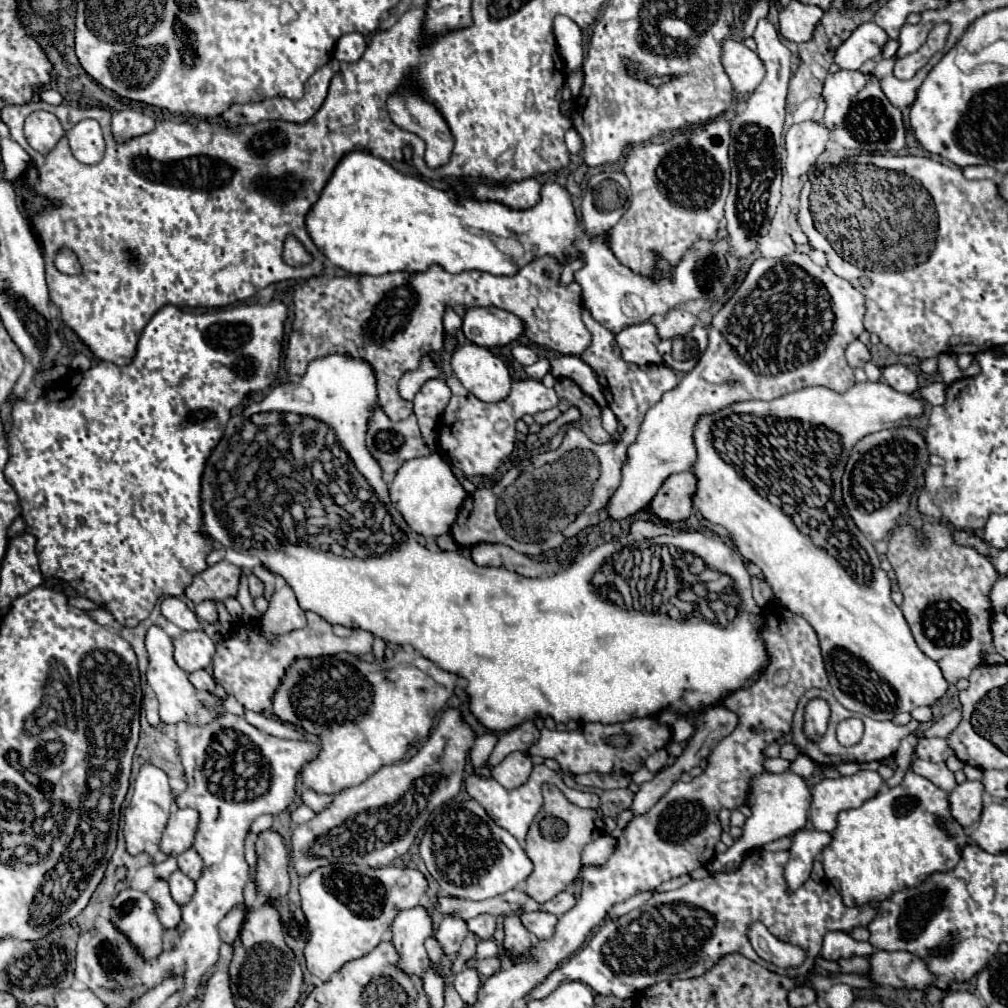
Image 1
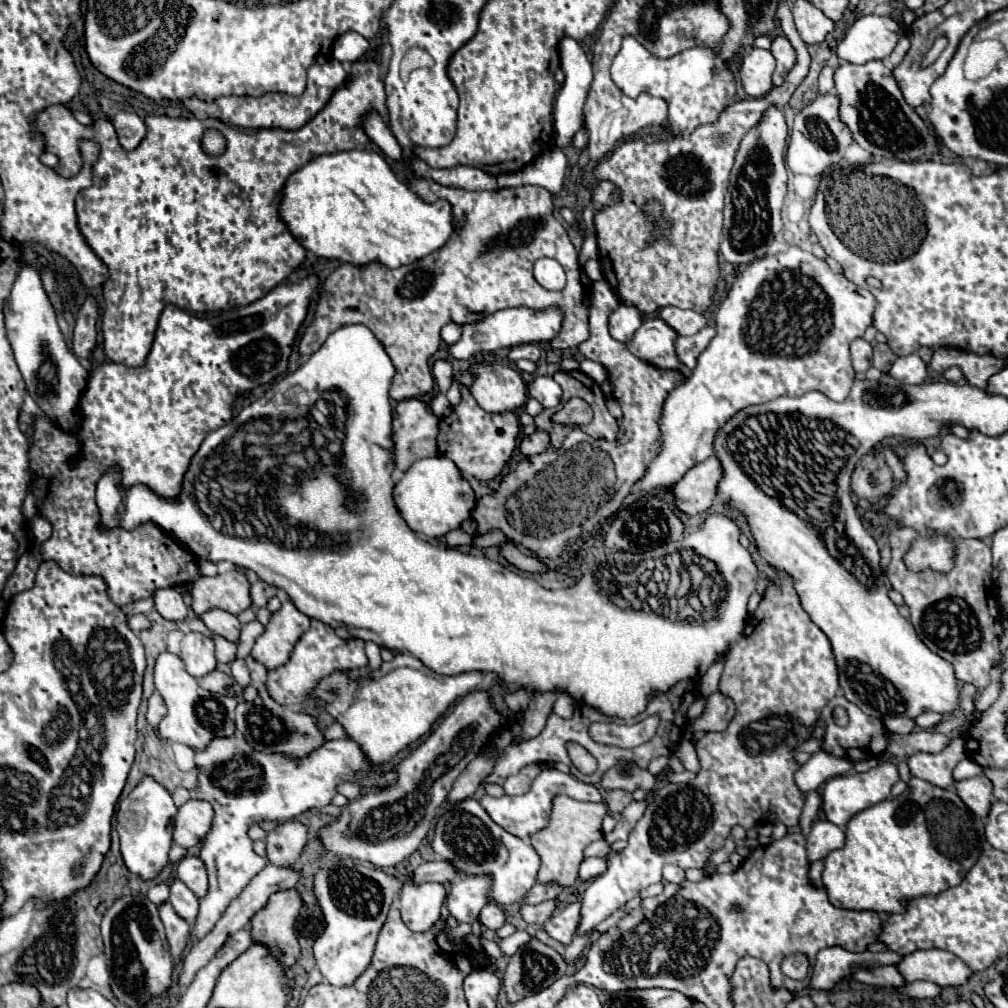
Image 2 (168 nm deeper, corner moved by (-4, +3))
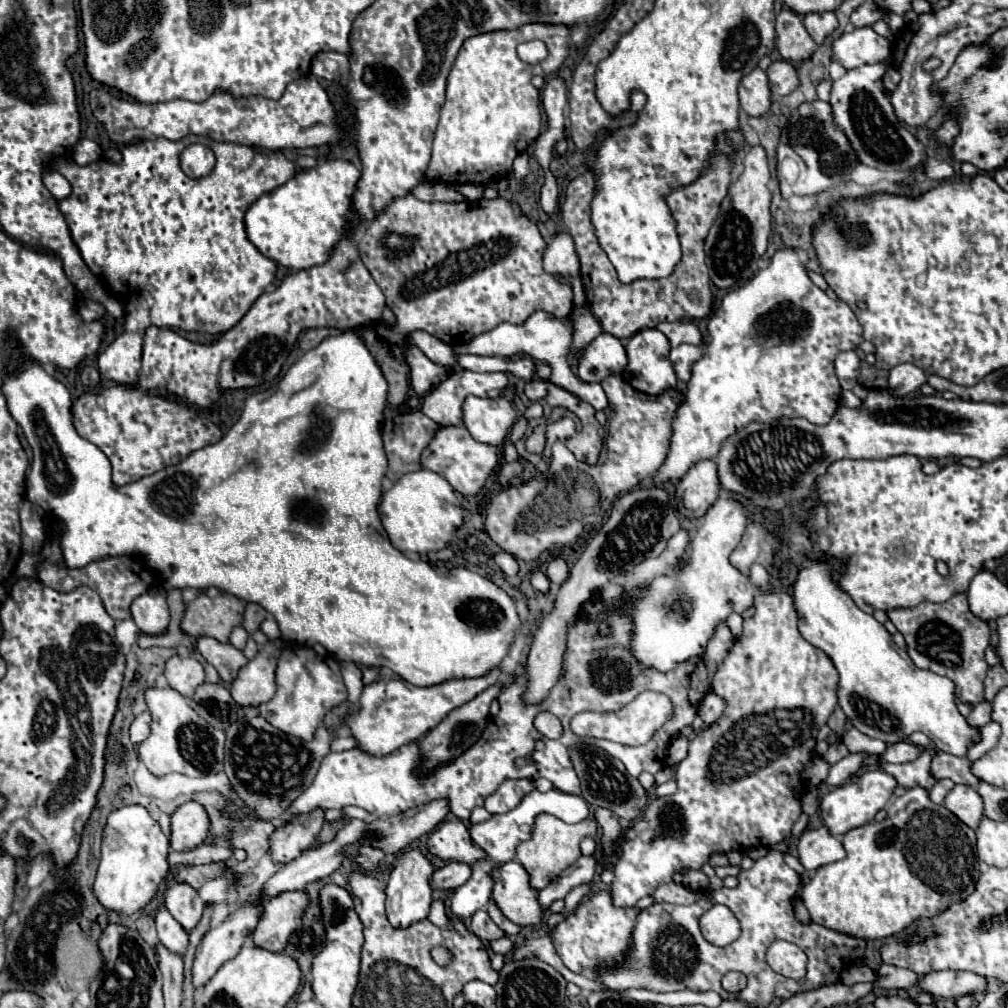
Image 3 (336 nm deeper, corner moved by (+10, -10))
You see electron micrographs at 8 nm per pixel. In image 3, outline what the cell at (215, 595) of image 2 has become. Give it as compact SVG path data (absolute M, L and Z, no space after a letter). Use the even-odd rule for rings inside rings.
M201 594L185 604L181 630L193 638L213 636L219 642L229 642L231 630L243 620L243 610L245 602L233 594L219 594L215 598Z

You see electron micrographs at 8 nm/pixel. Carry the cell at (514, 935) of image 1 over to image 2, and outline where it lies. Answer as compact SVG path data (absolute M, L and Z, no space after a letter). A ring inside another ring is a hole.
M531 939L509 959L503 975L507 1001L515 1003L567 975L567 961L539 939Z

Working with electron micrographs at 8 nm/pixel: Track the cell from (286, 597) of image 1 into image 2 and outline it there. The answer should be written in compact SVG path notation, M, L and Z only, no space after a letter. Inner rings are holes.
M287 601L277 613L271 615L265 633L255 641L251 657L265 665L265 669L277 669L289 661L291 649L299 637L309 629L309 617L297 611L297 607Z

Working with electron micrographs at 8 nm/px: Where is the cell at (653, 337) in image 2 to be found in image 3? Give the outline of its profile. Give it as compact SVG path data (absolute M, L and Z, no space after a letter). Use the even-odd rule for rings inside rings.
M655 328L639 330L637 334L633 334L629 338L625 350L627 350L627 356L629 356L629 364L627 364L625 372L623 372L623 378L635 390L641 390L645 394L661 394L661 390L675 388L677 376L675 376L673 366L669 362L669 340L665 338L665 334L661 334Z

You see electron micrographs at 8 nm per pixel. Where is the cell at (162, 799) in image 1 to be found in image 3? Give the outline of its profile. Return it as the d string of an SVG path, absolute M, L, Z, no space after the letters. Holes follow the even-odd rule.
M129 804L113 810L103 828L101 860L95 878L95 894L99 902L105 908L117 910L125 916L143 908L153 898L161 880L169 872L167 852L169 838L163 834L159 822L151 818L147 808L139 804Z

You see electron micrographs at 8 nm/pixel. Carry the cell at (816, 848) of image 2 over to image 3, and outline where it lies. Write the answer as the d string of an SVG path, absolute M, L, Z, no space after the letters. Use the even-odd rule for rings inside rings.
M825 826L805 830L799 838L797 850L799 850L799 862L803 864L805 870L817 870L845 856L841 842L835 840Z

